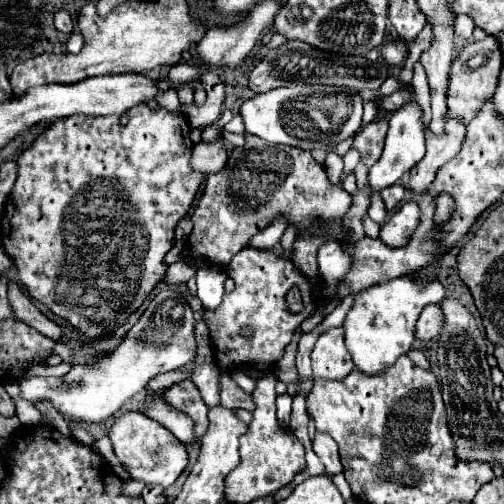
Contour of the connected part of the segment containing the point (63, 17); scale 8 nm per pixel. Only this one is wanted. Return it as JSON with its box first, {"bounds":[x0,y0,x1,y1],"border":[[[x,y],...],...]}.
{"bounds":[54,9,74,33],"border":[[[62,9],[62,11],[58,11],[58,13],[54,15],[54,25],[56,25],[56,29],[62,31],[62,33],[74,29],[74,25],[72,25],[72,17],[70,17],[70,13],[68,13],[66,9]]]}

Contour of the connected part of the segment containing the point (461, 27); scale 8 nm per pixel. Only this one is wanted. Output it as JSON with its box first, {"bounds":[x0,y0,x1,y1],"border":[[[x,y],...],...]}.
{"bounds":[456,15,474,41],"border":[[[458,15],[458,19],[456,19],[456,35],[458,35],[460,39],[470,41],[474,28],[474,21],[470,19],[468,15]]]}

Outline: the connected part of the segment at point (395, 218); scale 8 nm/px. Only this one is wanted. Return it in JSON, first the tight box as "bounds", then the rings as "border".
{"bounds":[380,201,420,247],"border":[[[408,201],[398,211],[394,211],[392,217],[382,225],[380,239],[388,247],[402,247],[404,243],[408,243],[418,221],[420,221],[420,209],[416,203]]]}

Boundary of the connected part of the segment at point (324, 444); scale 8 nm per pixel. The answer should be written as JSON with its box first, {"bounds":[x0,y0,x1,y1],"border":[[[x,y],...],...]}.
{"bounds":[312,433,342,475],"border":[[[316,433],[312,439],[312,449],[314,453],[320,457],[320,461],[326,467],[326,475],[334,475],[334,473],[342,473],[342,463],[338,457],[338,445],[336,441],[326,435],[326,433]]]}

